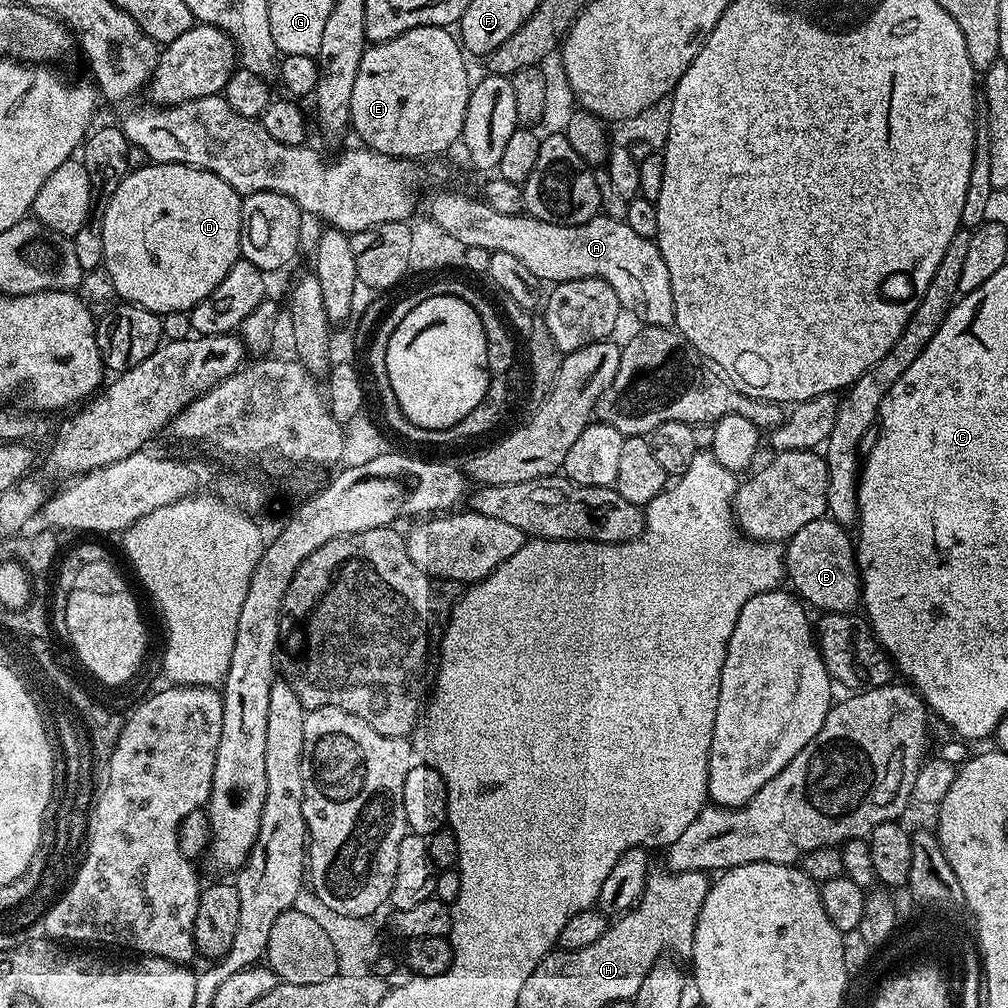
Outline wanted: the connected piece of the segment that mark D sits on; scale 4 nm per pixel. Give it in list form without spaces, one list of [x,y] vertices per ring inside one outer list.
[[[155,162],[145,163],[145,168],[129,171],[124,180],[114,190],[110,202],[102,209],[102,215],[99,217],[100,229],[102,230],[102,250],[104,251],[103,269],[108,272],[113,280],[114,290],[117,291],[119,299],[129,304],[137,304],[146,310],[157,314],[165,312],[186,312],[191,313],[202,298],[206,298],[230,274],[230,266],[234,266],[236,260],[241,259],[240,255],[240,227],[242,226],[242,210],[240,202],[241,193],[236,192],[218,174],[210,174],[201,168],[195,168],[189,164],[157,164]]]

